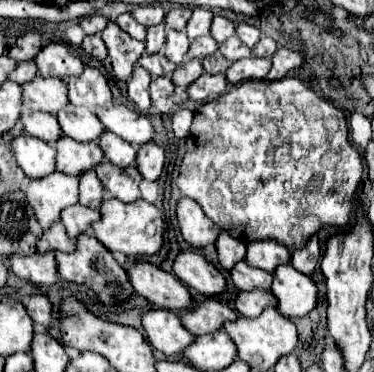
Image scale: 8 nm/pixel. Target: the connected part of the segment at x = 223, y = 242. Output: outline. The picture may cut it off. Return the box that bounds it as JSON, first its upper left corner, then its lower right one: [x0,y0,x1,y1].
[216,230,246,270]

